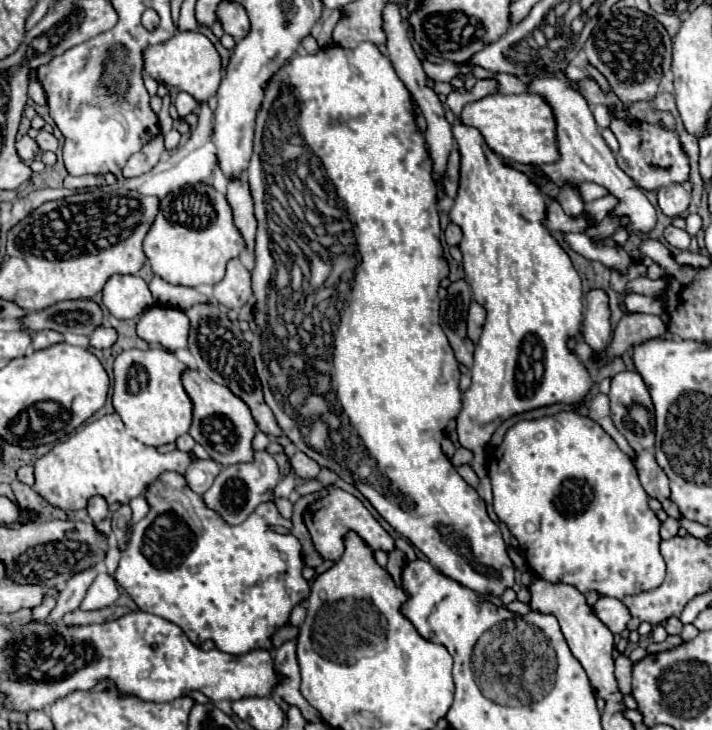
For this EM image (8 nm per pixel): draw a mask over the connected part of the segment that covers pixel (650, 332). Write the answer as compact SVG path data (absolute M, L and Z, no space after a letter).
M624 313L618 327L616 327L616 335L614 335L614 341L612 345L606 349L606 351L598 351L598 355L604 355L608 359L614 359L616 355L622 355L624 351L628 351L630 347L638 345L638 343L644 343L648 339L654 339L654 337L660 337L662 331L666 331L666 327L662 329L662 319L658 315L646 315L646 313Z

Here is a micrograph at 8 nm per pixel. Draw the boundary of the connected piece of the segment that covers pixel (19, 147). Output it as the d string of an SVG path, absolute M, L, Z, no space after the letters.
M24 135L24 137L20 137L18 141L16 141L16 151L18 151L18 155L20 155L20 159L22 161L32 161L32 159L36 159L36 155L40 153L40 149L38 149L38 145L36 145L36 141L34 139L30 139L28 135Z

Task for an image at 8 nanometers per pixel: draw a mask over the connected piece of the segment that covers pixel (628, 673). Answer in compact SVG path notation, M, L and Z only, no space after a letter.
M620 655L616 659L616 679L620 683L622 693L630 693L630 681L632 681L632 661L626 655Z

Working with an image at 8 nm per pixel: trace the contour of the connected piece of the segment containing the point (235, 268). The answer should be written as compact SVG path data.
M230 259L226 265L226 275L220 283L214 285L214 299L228 307L228 309L242 309L250 297L252 297L252 287L250 287L250 271L242 265L240 259Z

